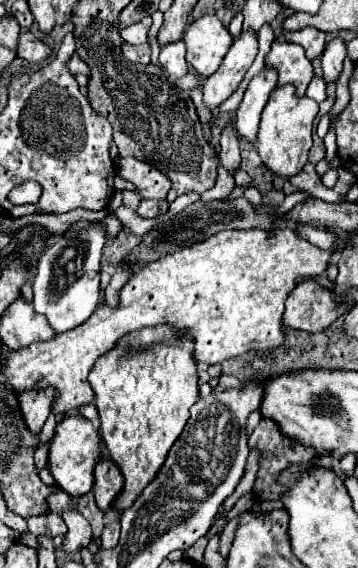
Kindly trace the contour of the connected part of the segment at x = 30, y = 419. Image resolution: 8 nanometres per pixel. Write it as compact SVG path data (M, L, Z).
M47 387L45 391L23 391L19 395L21 399L21 413L25 417L25 423L31 431L39 433L43 423L49 417L51 411L51 401L53 401L53 387Z

